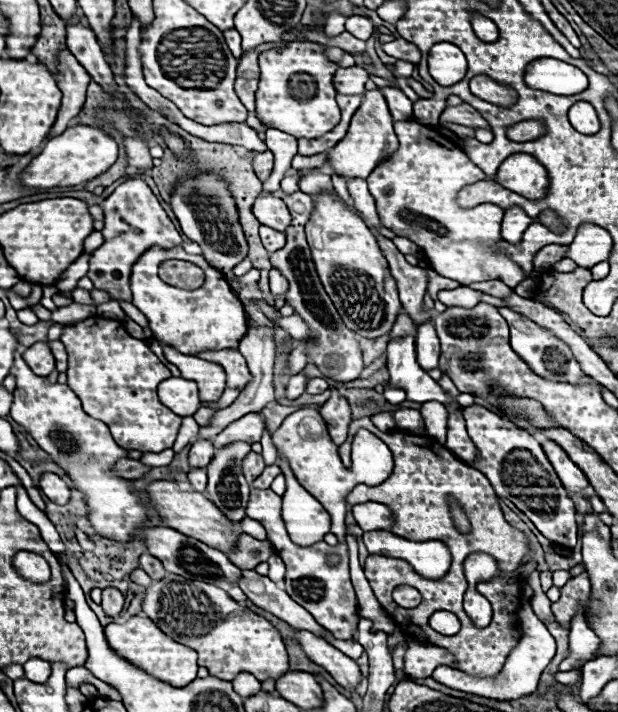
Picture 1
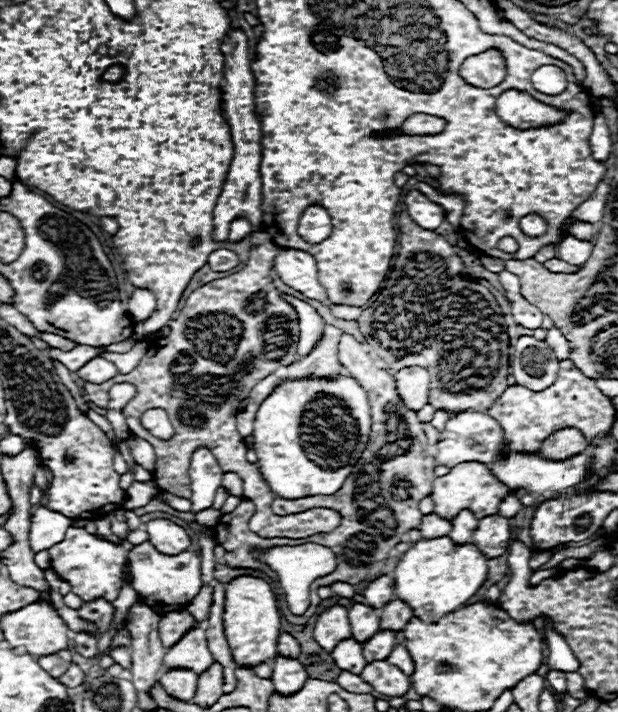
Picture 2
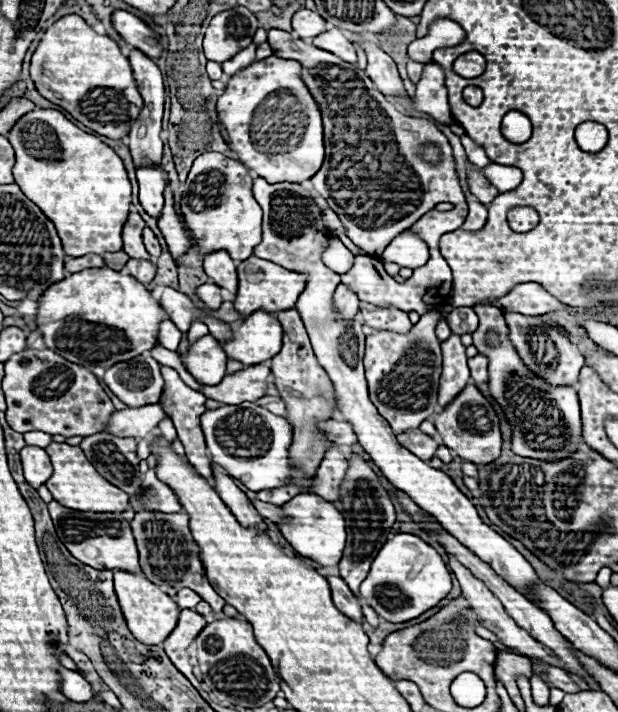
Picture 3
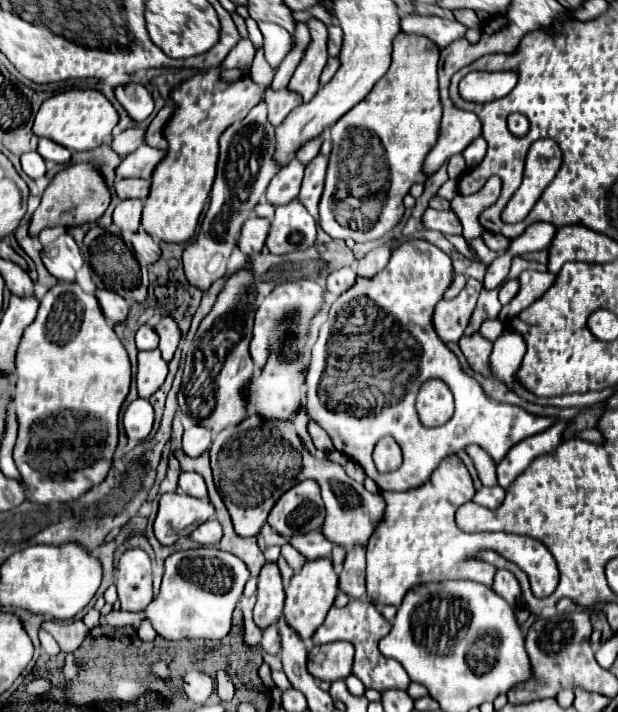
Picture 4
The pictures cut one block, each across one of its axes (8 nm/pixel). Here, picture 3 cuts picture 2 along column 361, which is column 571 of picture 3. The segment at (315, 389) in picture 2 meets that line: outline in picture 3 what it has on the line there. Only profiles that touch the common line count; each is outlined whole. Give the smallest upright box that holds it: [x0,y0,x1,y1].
[472,304,584,462]

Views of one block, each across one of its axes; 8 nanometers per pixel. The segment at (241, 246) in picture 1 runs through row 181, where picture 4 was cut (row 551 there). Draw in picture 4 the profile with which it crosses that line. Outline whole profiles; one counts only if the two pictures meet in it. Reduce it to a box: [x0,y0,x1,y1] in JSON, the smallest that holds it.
[100,548,250,640]

